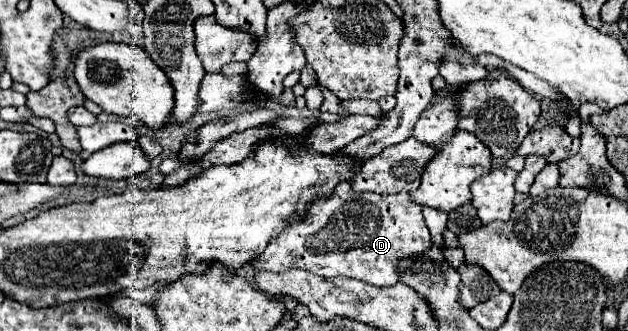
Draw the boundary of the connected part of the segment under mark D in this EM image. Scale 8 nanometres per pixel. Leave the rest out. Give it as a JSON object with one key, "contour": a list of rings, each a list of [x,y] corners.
{"contour":[[[340,182],[334,194],[330,194],[330,198],[316,198],[314,206],[306,210],[306,218],[302,218],[302,222],[294,222],[294,226],[288,226],[282,234],[278,234],[278,238],[274,238],[274,242],[270,242],[270,246],[266,246],[266,250],[250,264],[256,270],[268,272],[286,272],[290,268],[302,268],[322,278],[350,276],[374,286],[392,286],[400,280],[398,262],[402,258],[424,254],[430,246],[430,230],[424,222],[422,206],[418,206],[408,192],[392,196],[372,192],[354,194],[348,184],[344,186],[344,182]]]}

